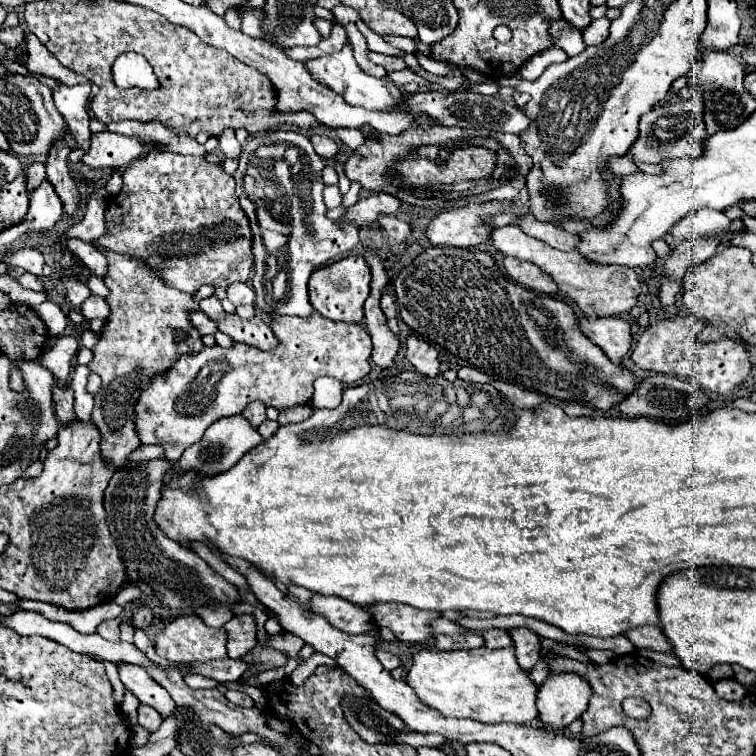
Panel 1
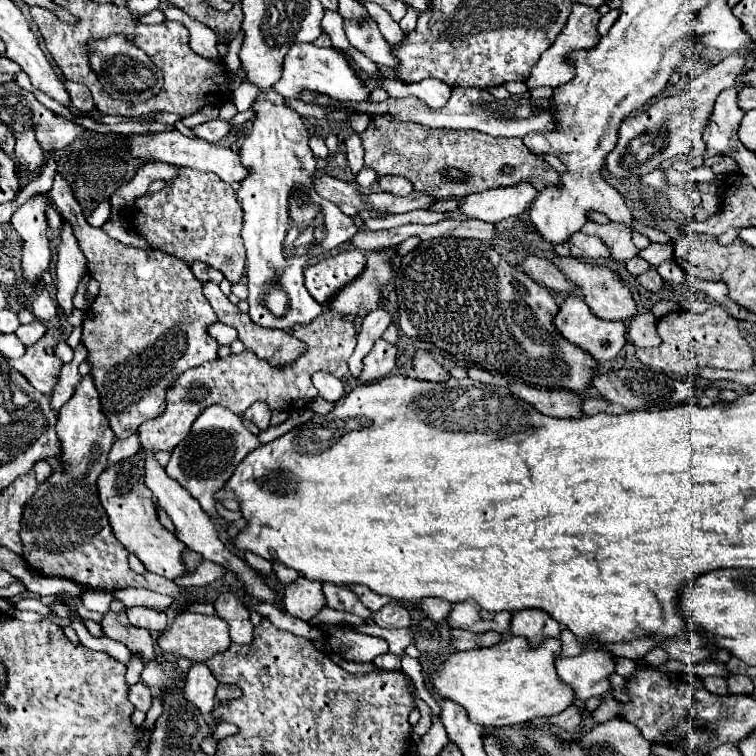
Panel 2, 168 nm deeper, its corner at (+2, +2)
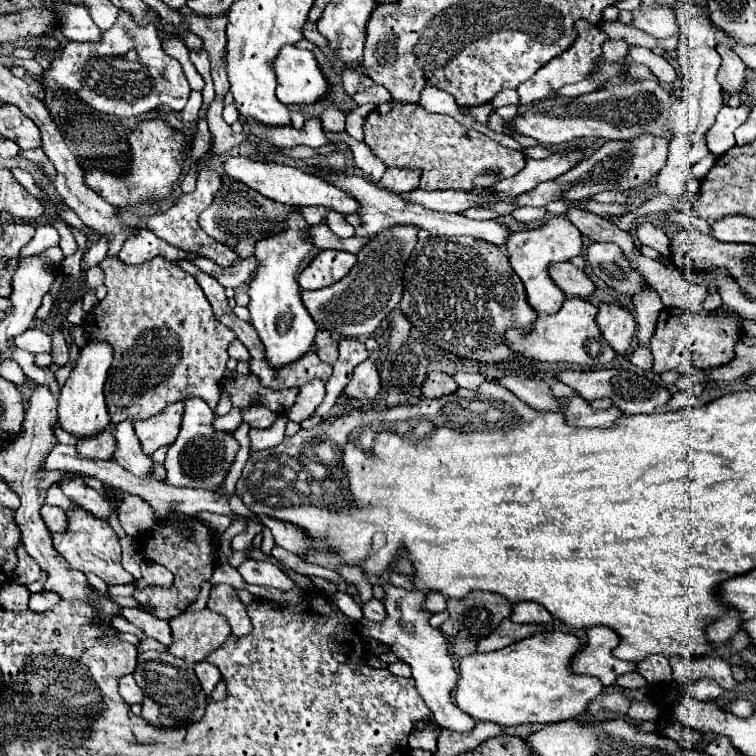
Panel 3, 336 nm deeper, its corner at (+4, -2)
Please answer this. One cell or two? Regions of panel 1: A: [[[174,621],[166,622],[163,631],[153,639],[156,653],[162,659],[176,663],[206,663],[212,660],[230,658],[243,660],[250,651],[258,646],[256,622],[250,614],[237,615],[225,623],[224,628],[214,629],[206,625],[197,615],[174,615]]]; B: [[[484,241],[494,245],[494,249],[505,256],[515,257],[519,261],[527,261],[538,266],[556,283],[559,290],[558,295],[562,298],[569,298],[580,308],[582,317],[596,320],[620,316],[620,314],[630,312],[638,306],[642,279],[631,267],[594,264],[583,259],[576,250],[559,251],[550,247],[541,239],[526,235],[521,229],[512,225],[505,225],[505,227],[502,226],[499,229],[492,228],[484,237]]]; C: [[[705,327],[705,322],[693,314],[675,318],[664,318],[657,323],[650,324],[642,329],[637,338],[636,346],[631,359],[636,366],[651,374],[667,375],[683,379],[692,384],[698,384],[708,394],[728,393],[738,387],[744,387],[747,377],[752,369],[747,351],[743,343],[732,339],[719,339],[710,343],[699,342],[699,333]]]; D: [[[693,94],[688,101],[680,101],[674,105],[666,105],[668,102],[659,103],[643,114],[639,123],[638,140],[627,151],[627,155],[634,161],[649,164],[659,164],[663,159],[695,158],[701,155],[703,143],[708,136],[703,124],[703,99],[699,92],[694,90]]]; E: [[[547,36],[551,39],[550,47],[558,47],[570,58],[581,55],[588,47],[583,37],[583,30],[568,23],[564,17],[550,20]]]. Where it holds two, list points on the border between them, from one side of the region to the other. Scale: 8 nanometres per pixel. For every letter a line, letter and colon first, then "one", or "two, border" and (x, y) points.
A: two, border (222, 628), (226, 634), (227, 657)
B: one
C: one
D: one
E: one

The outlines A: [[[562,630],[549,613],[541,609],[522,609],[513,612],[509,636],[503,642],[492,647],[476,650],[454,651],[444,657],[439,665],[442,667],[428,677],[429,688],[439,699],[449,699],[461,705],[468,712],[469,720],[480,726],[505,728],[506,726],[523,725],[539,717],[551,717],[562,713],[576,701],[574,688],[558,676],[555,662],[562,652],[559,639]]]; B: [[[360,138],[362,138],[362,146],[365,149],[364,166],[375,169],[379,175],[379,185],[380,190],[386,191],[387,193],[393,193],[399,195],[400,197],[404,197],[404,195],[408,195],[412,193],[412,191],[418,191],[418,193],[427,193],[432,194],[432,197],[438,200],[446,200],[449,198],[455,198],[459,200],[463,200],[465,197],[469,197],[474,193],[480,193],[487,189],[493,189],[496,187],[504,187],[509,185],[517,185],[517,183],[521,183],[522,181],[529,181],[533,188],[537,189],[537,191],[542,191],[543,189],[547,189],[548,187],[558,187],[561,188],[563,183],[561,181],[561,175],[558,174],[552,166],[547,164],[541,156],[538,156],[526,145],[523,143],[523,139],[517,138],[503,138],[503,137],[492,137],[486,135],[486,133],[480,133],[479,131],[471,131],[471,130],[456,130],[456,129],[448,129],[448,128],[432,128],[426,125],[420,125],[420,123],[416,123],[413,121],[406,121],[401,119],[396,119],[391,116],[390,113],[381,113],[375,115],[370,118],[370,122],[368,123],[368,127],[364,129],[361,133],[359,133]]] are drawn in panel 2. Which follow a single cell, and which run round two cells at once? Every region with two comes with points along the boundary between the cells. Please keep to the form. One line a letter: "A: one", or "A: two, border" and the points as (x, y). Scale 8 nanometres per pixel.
A: two, border (509, 634), (525, 636), (533, 643), (538, 643), (546, 636), (558, 638)
B: two, border (379, 177), (384, 174), (404, 176), (411, 183), (413, 189)

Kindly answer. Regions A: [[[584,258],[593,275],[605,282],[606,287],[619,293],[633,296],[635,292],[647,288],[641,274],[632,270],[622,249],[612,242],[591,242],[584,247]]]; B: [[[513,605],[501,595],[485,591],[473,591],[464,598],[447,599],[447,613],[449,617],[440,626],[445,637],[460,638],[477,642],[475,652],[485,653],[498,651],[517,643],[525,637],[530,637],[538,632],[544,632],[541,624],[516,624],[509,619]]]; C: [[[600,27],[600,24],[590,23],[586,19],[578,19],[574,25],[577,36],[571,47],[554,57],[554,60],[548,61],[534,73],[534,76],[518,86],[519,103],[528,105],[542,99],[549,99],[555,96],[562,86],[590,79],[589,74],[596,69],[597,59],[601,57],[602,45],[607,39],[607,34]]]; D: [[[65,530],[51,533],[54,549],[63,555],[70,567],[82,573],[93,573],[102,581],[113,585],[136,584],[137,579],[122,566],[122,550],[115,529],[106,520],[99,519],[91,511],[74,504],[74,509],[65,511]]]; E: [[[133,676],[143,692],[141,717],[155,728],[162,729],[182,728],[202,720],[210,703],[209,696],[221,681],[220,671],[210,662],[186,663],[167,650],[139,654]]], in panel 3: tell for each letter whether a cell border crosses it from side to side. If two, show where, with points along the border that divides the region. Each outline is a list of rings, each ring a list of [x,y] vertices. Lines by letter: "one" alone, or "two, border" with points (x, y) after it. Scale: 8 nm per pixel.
A: one
B: two, border (508, 619), (505, 618), (491, 632), (476, 641)
C: one
D: one
E: two, border (193, 664), (192, 668), (197, 681), (201, 689), (208, 696)

